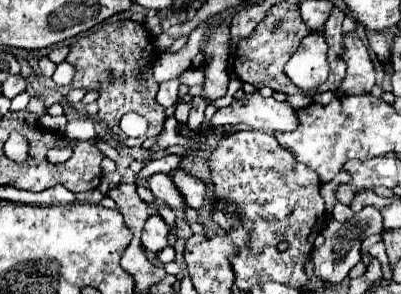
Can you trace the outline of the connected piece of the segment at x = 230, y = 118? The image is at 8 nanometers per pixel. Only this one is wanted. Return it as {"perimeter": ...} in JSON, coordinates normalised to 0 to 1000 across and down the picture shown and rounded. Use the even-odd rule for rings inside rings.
{"perimeter":[[[646,313],[616,320],[606,347],[581,347],[576,367],[581,388],[536,388],[526,415],[506,422],[496,446],[561,422],[616,422],[651,449],[731,449],[746,429],[746,395],[726,354],[656,333]]]}

